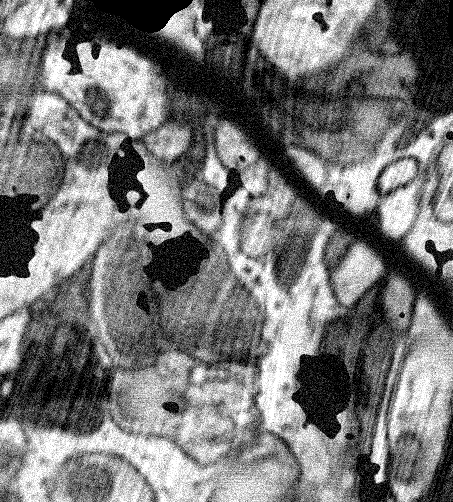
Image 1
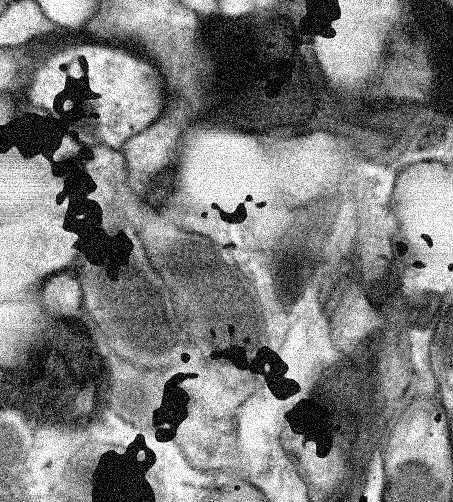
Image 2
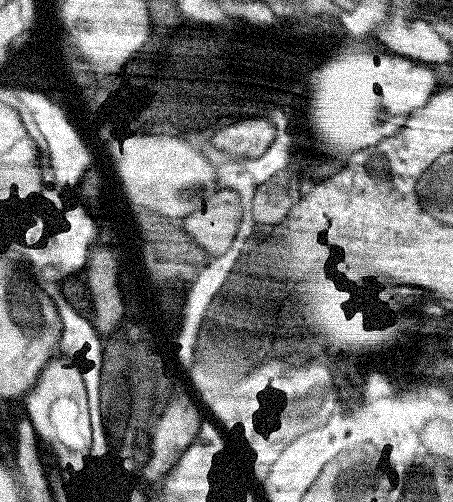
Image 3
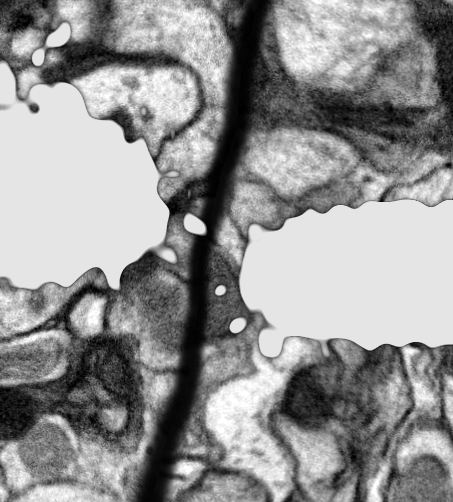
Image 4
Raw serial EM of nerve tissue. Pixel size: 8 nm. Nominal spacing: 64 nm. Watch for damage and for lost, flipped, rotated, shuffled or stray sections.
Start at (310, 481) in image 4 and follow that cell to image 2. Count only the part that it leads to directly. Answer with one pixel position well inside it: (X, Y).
(320, 462)

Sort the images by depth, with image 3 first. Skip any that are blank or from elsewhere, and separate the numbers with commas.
3, 1, 2, 4

